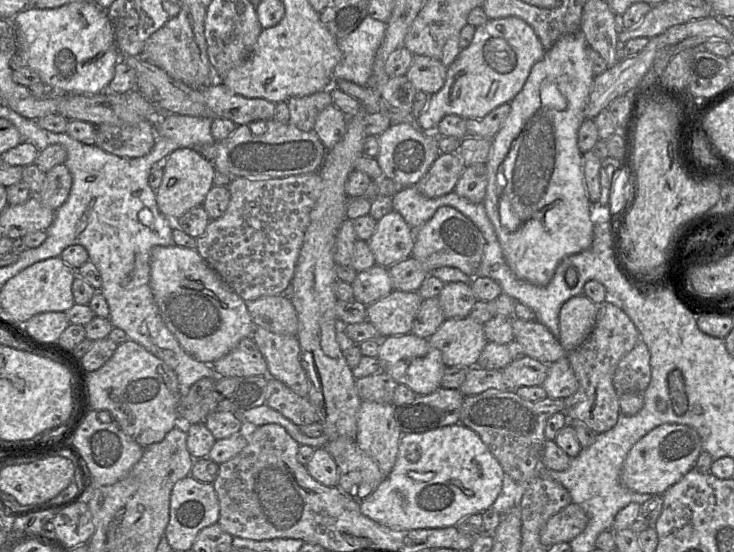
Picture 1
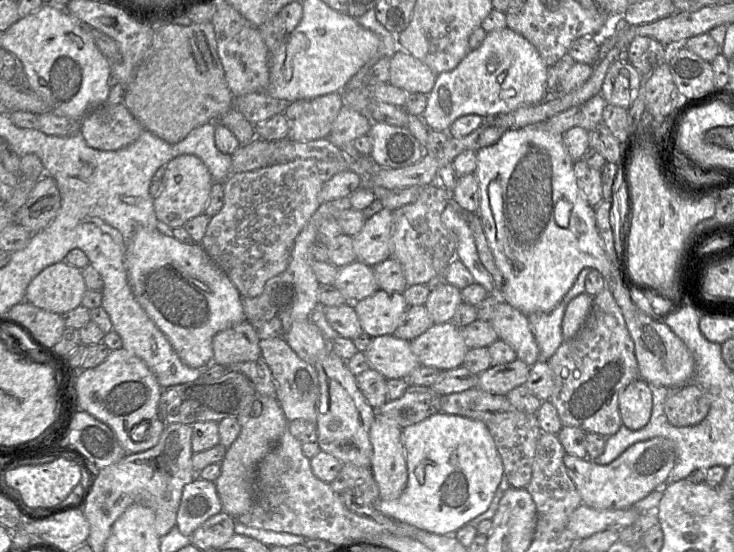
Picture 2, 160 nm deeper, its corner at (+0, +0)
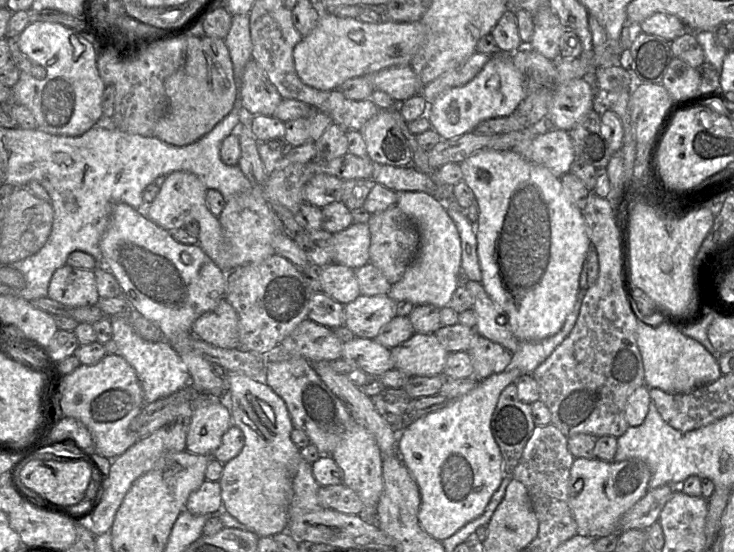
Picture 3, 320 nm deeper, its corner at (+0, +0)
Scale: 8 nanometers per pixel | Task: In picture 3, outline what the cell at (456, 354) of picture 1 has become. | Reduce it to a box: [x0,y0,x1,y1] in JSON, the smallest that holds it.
[390,333,449,377]

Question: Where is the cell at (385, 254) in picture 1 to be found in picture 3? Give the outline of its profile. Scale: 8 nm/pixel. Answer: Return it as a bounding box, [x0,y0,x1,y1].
[333,223,371,269]

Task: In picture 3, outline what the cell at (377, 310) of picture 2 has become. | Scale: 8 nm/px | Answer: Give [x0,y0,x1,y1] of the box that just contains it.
[344,295,397,339]

